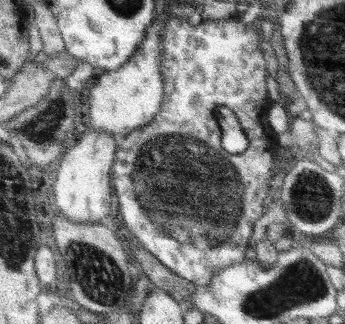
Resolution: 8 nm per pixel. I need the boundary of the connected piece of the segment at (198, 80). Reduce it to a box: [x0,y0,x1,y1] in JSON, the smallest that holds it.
[111,17,279,286]

